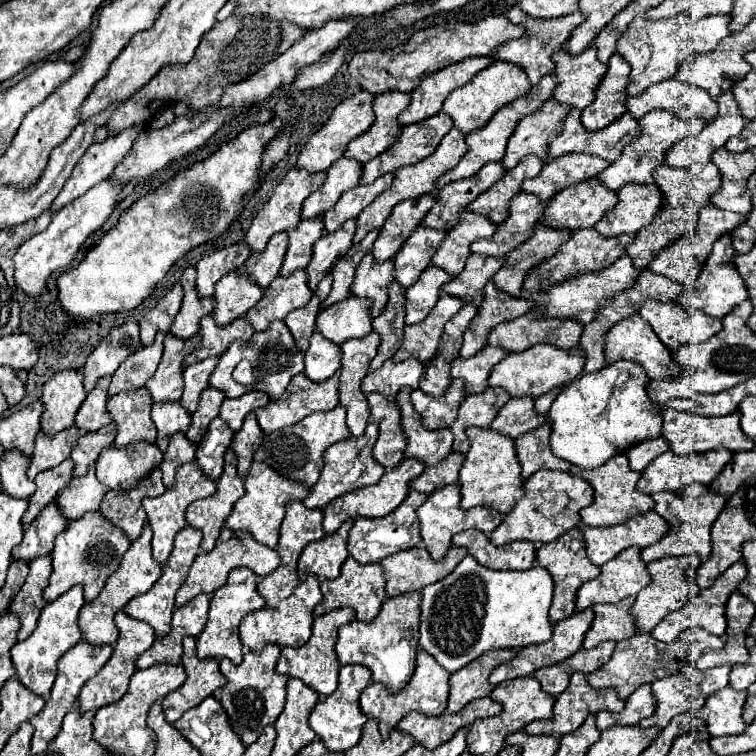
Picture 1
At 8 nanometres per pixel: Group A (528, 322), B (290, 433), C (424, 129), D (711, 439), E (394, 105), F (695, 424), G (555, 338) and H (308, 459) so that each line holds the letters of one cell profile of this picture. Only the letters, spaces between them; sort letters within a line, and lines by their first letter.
A G
B H
C
D F
E

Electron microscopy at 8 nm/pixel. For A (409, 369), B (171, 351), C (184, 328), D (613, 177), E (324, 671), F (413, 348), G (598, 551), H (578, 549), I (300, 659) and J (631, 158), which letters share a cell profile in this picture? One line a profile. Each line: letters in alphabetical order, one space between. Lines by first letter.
A
B
C
D J
E I
F
G
H

